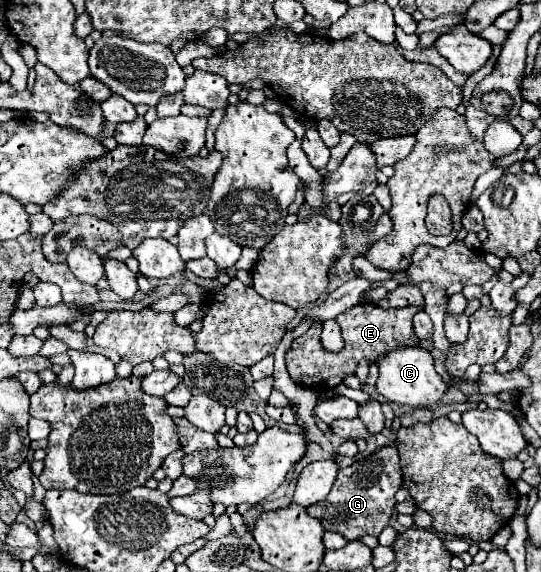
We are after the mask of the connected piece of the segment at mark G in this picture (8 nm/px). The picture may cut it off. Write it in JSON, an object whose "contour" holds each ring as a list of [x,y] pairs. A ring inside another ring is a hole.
{"contour":[[[383,446],[373,454],[361,458],[359,462],[339,468],[333,490],[323,502],[307,508],[313,518],[317,518],[325,530],[341,532],[347,540],[357,540],[363,534],[379,536],[379,532],[389,524],[395,508],[395,492],[401,488],[401,464],[395,446]]]}

